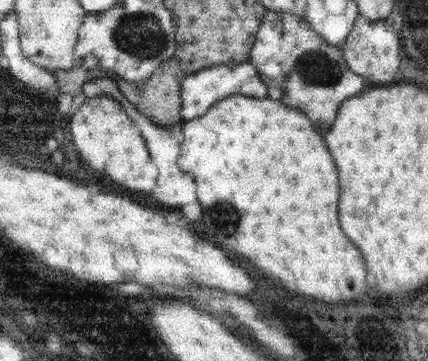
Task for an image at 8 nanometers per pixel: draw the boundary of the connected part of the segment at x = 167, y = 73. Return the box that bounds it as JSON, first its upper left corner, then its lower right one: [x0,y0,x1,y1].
[107,58,184,128]

